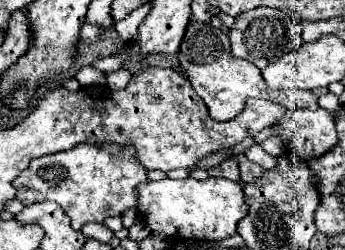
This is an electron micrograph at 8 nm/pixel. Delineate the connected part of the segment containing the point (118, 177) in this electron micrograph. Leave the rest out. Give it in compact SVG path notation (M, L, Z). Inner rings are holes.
M80 143L68 151L60 151L54 155L44 155L34 159L24 173L16 177L16 199L24 205L40 203L40 201L56 201L72 219L72 227L80 231L86 223L98 221L102 223L106 217L122 215L128 209L136 209L138 205L138 185L148 181L148 171L140 161L136 159L136 151L132 147L120 147L118 143L102 143L102 145L90 145Z

